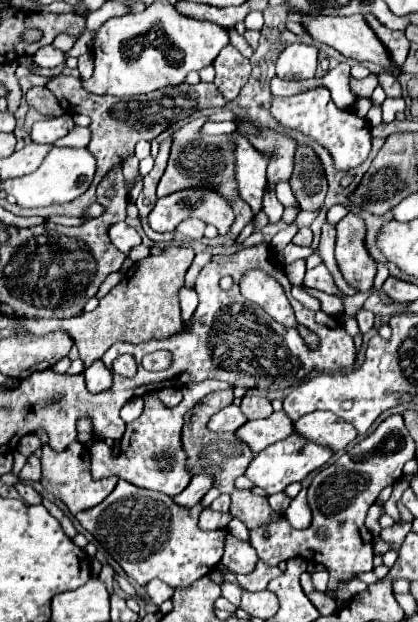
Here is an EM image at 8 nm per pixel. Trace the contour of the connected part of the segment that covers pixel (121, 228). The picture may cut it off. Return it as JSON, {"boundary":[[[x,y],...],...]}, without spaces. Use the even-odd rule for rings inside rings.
{"boundary":[[[125,222],[109,226],[109,238],[113,246],[117,246],[117,250],[121,250],[125,256],[129,256],[129,252],[141,244],[141,236],[137,234],[137,230],[133,226],[127,226]]]}

